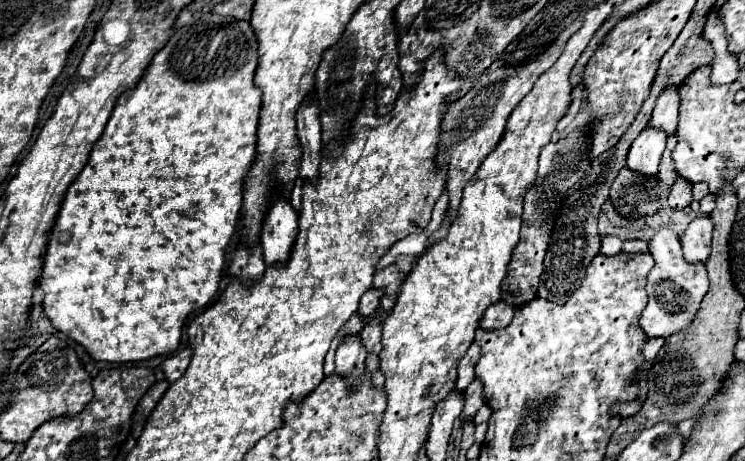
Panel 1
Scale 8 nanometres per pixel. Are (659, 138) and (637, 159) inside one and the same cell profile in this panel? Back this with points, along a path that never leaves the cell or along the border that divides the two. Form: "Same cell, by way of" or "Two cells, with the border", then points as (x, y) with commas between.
Same cell, by way of (646, 148)

